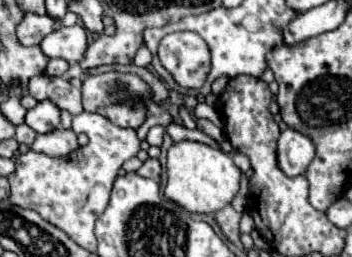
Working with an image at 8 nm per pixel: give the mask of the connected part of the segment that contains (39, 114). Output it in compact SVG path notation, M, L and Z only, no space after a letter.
M49 100L39 102L35 108L27 110L25 124L39 134L47 134L47 132L59 128L59 108L55 104L51 104Z

